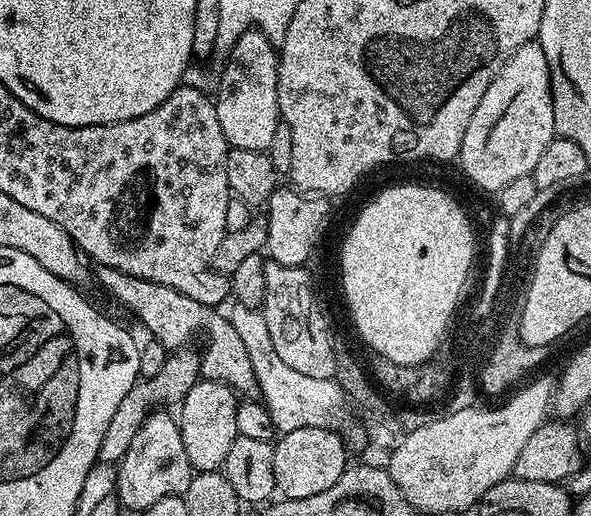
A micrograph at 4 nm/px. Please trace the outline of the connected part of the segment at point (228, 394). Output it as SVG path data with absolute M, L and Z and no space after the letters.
M199 379L191 386L179 405L179 423L184 449L194 473L215 472L224 465L227 450L237 437L235 416L239 403L238 393L223 382Z

